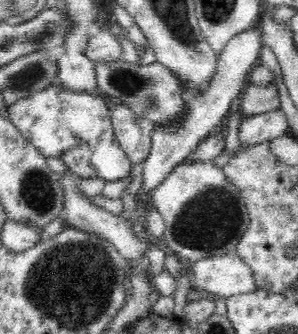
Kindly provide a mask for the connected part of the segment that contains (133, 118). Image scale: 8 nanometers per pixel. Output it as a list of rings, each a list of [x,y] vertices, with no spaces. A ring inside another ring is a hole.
[[[126,103],[110,111],[113,129],[121,146],[132,163],[141,163],[152,146],[153,123],[135,113]]]

